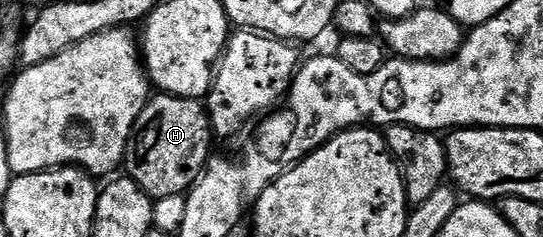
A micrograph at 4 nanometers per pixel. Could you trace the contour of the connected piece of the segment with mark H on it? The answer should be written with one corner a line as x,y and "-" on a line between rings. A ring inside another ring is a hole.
163,93
155,94
151,96
149,103
134,124
130,147
126,151
125,172
130,180
135,181
151,199
167,197
168,195
183,195
194,188
206,168
212,156
211,139
214,139
214,132
211,127
209,110
206,109
201,100

